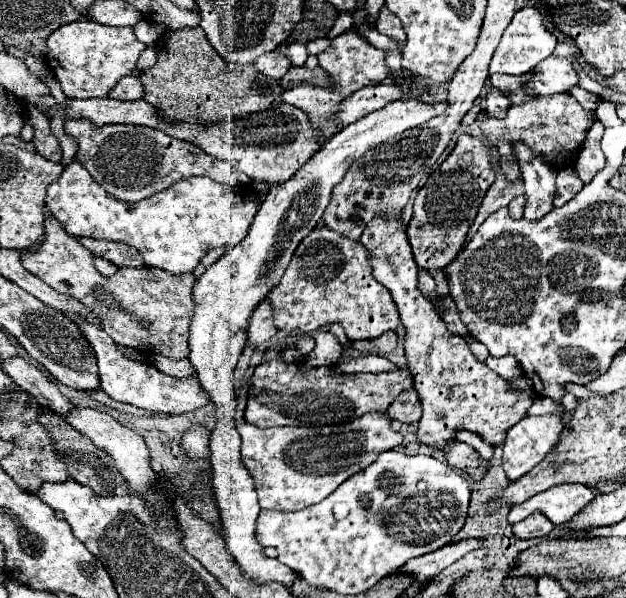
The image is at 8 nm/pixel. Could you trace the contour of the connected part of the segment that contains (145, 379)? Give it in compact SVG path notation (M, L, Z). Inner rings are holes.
M67 315L67 317L73 319L73 321L81 327L83 335L85 335L87 341L91 343L91 347L95 349L97 363L99 363L101 389L103 389L113 401L129 403L129 405L139 407L139 409L147 409L147 411L153 411L153 413L167 413L167 415L188 413L209 403L209 397L207 397L207 393L201 389L197 377L175 379L175 377L169 377L169 375L165 375L165 373L161 373L161 371L155 369L153 365L125 359L125 357L121 355L121 351L117 351L115 341L109 339L109 335L107 335L101 327L91 325L91 323L87 323L87 321L81 321L81 319L77 319L75 315Z

